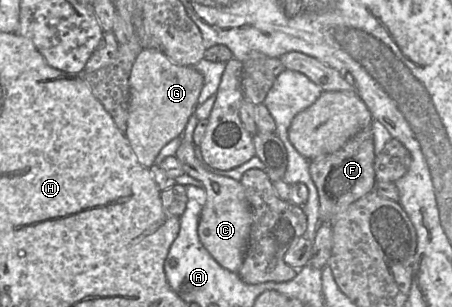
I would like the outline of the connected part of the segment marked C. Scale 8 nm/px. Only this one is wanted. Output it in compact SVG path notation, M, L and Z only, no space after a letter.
M184 139L175 157L181 163L185 174L201 181L206 191L206 202L198 224L198 236L202 245L223 268L238 273L244 260L253 221L242 184L238 180L213 173L211 170L218 169L206 165L195 145Z

